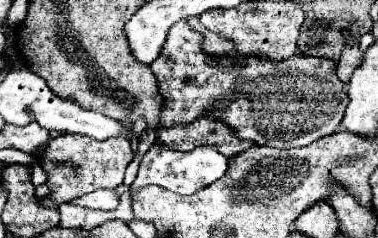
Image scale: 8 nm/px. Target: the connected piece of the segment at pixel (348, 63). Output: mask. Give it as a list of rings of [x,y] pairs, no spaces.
[[[348,41],[346,47],[344,47],[344,51],[342,51],[342,57],[338,61],[338,67],[336,67],[338,79],[342,83],[348,83],[350,77],[352,77],[352,73],[354,73],[354,69],[360,63],[362,63],[362,53],[358,51],[358,41]]]

